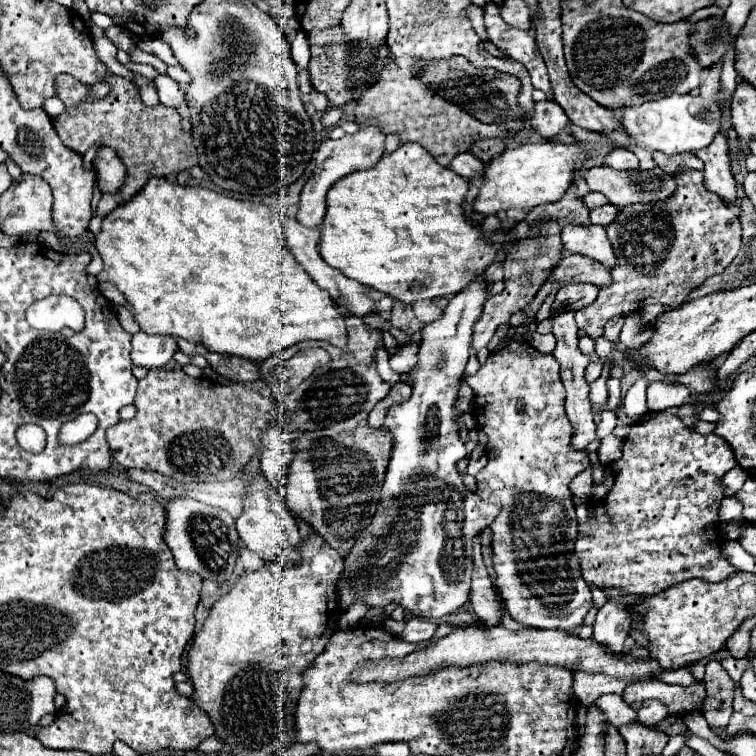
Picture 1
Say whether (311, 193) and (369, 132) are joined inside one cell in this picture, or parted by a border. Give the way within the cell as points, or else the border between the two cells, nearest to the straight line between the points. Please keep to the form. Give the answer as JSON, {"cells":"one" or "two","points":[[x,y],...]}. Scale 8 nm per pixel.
{"cells":"one","points":[[343,166]]}

